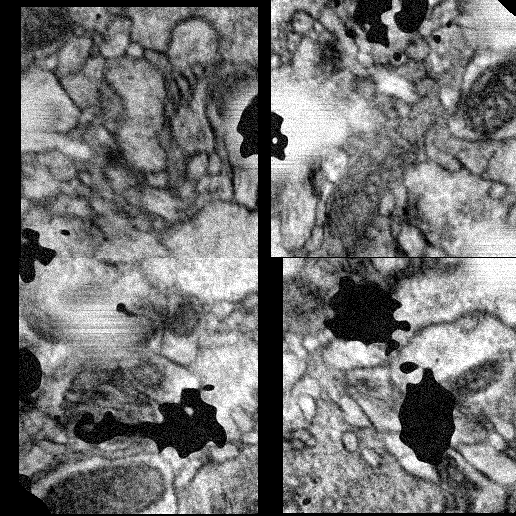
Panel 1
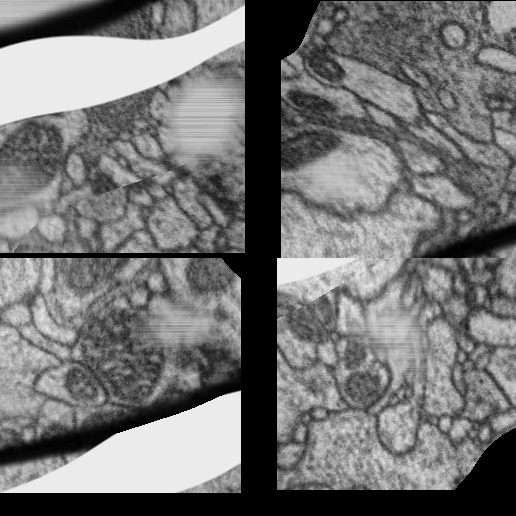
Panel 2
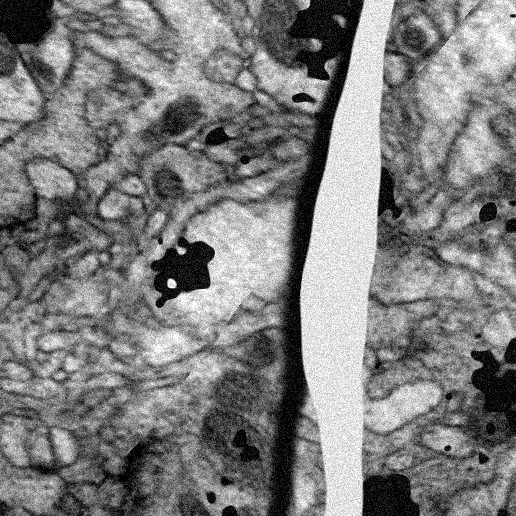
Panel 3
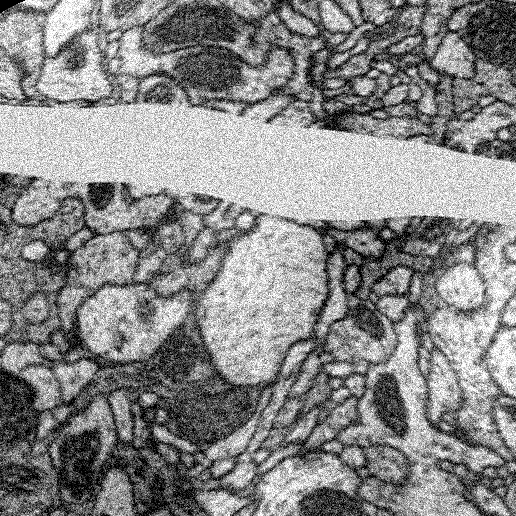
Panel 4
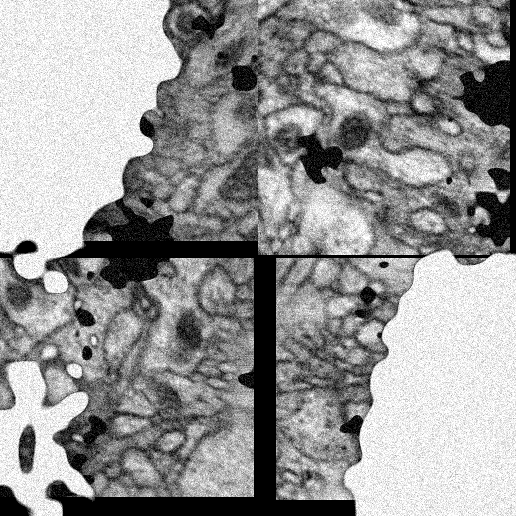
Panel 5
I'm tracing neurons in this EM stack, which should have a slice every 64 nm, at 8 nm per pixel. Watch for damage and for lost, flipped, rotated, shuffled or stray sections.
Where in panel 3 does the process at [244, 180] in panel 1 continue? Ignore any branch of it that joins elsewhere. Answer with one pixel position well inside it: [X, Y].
[158, 222]

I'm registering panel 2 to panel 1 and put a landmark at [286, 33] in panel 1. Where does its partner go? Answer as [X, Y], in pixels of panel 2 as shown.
[306, 439]

